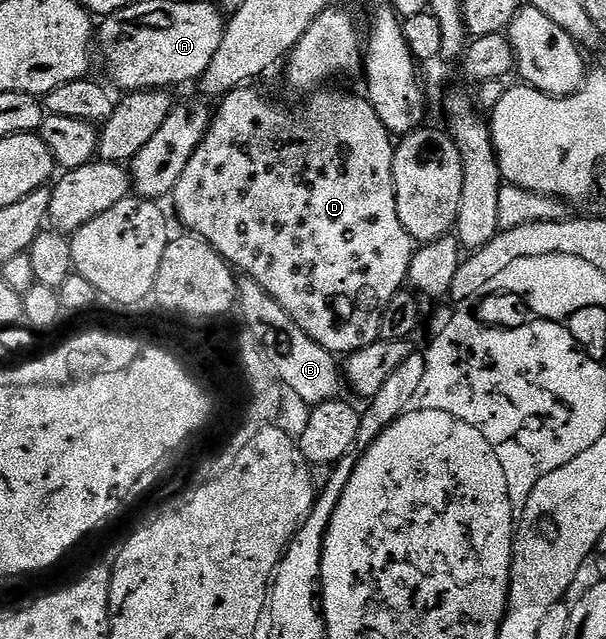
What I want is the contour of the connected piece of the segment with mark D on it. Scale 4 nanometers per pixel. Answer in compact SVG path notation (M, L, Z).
M252 88L232 90L219 99L220 106L211 115L208 131L198 144L194 156L190 156L190 164L186 164L186 172L178 180L170 195L170 202L176 205L176 214L184 225L185 231L206 240L219 252L233 271L239 272L244 278L252 278L260 287L286 308L293 320L322 348L331 354L347 356L356 350L365 350L373 346L380 338L382 316L394 300L396 294L405 289L408 282L408 269L412 263L414 243L412 238L402 228L402 220L398 220L398 204L394 188L394 172L392 171L392 156L394 153L394 138L388 129L378 120L378 112L369 104L367 97L356 94L343 94L340 90L320 88L309 93L301 106L291 110L264 94L259 94Z

